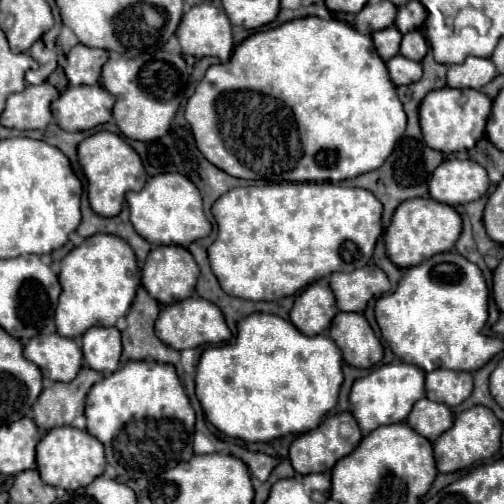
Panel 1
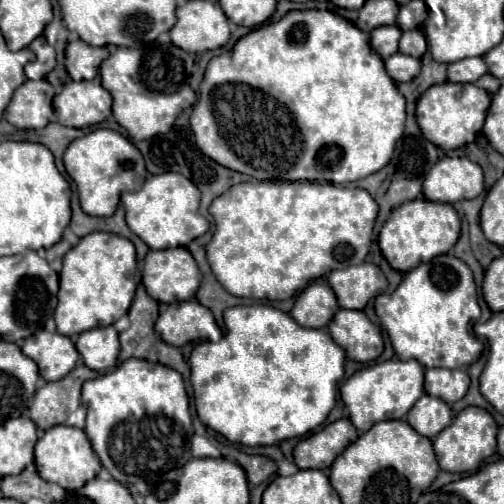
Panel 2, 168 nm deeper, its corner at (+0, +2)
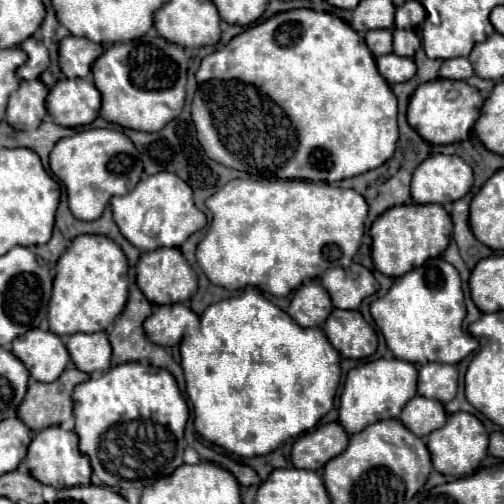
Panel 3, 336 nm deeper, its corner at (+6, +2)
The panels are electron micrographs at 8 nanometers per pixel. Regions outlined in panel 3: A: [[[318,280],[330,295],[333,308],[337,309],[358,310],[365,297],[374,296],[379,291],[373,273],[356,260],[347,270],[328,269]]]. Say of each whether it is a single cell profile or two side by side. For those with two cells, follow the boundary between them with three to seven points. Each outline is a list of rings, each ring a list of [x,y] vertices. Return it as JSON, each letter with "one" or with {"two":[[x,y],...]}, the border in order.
{"A":"one"}

